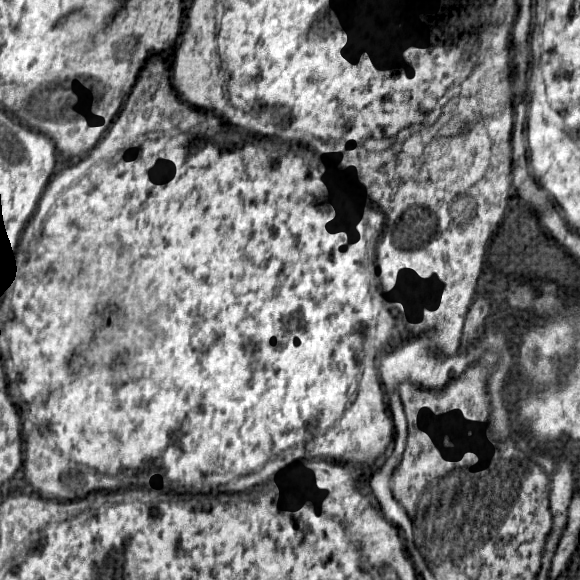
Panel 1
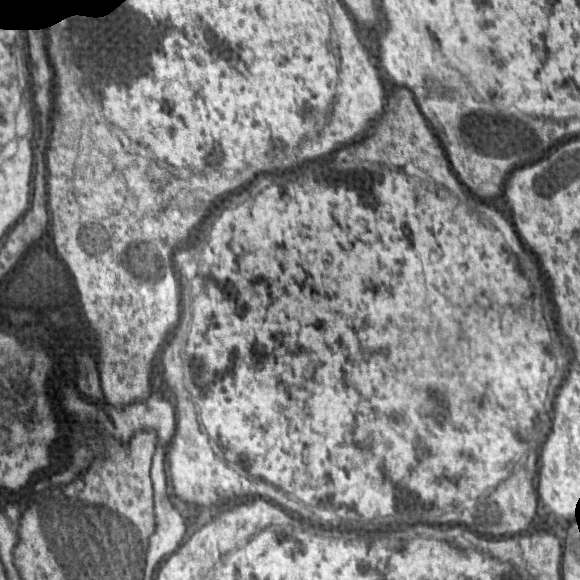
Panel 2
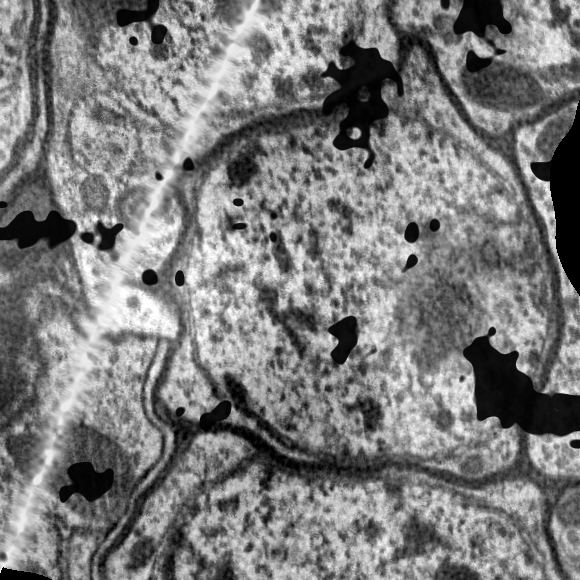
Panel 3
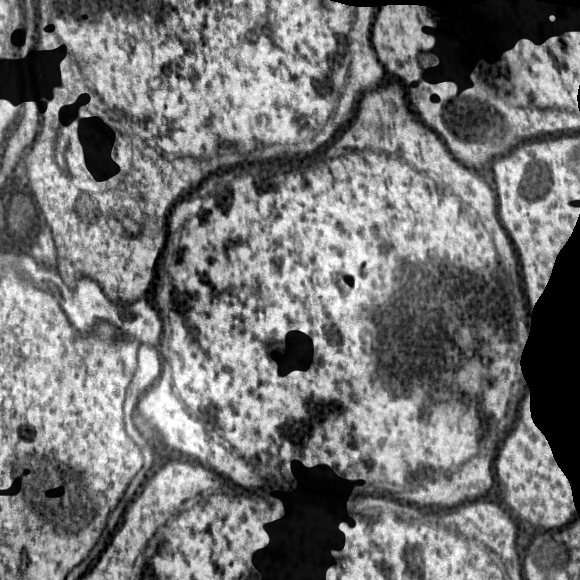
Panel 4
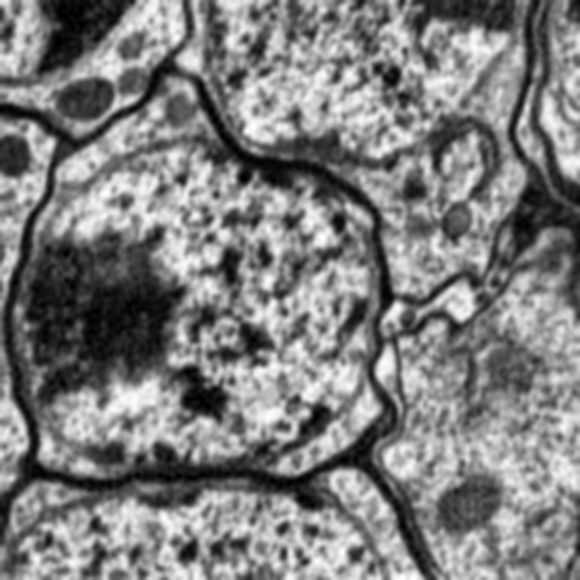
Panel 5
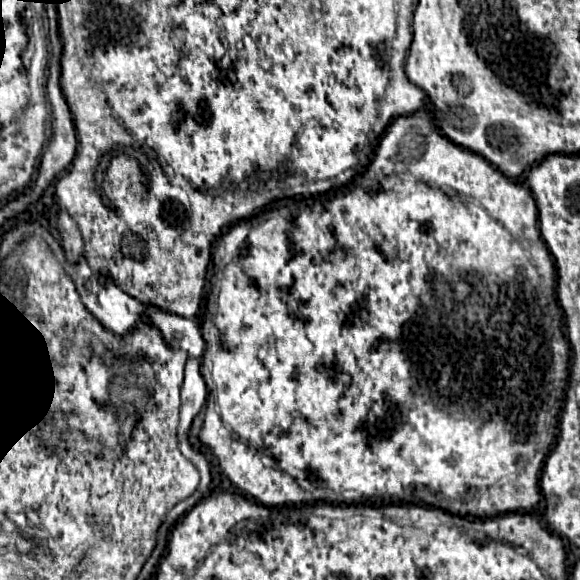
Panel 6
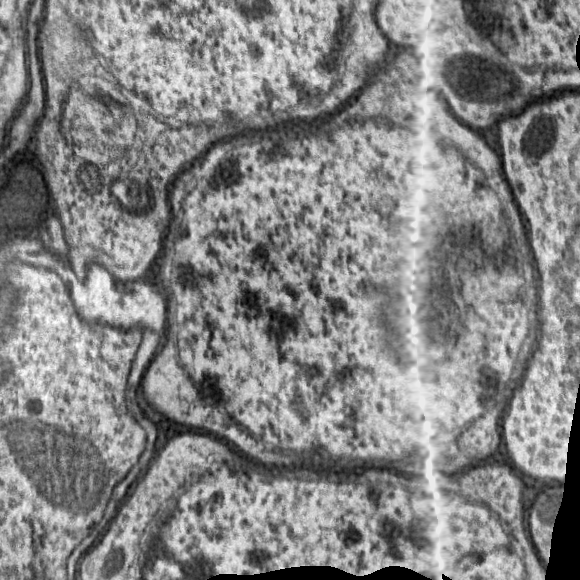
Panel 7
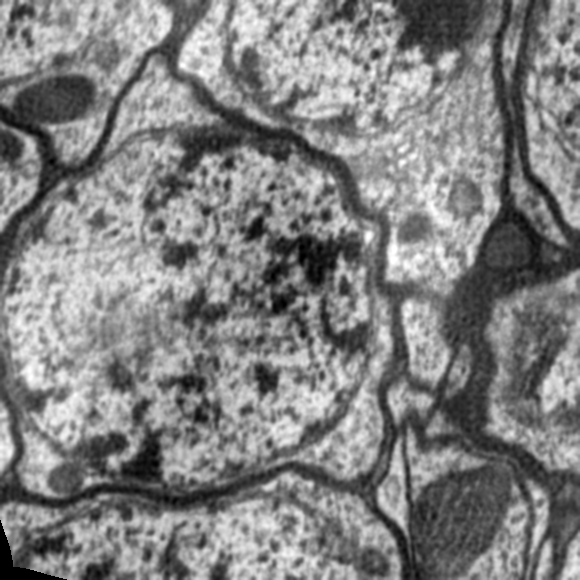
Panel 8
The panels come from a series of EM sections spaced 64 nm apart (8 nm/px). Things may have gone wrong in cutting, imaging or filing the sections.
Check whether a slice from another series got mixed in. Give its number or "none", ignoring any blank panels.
none

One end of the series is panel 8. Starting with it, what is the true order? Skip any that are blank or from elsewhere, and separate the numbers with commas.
8, 2, 1, 3, 7, 4, 5, 6

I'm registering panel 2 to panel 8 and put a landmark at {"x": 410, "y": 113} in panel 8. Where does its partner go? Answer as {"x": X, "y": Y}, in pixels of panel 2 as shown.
{"x": 147, "y": 147}

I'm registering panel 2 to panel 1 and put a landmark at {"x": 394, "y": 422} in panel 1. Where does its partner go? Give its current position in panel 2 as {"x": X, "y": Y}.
{"x": 163, "y": 456}

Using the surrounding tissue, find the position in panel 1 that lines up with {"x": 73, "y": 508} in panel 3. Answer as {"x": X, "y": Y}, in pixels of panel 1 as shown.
{"x": 470, "y": 548}

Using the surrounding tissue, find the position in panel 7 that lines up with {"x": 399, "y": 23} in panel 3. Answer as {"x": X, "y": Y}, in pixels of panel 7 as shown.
{"x": 388, "y": 29}

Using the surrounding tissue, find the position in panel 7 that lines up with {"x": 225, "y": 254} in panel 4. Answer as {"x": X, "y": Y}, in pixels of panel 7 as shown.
{"x": 230, "y": 227}

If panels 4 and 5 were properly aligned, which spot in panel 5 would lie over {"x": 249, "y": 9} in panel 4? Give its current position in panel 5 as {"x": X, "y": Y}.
{"x": 313, "y": 7}

